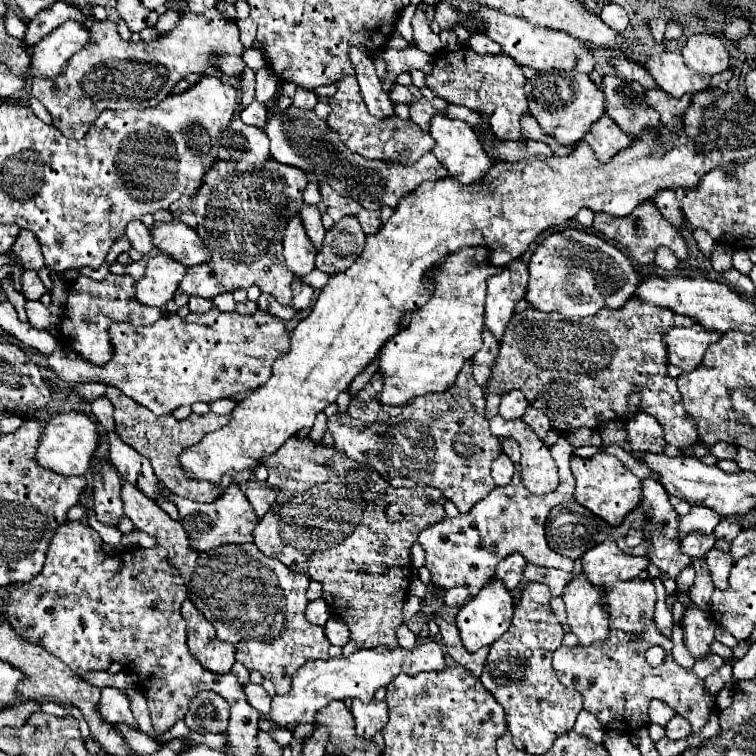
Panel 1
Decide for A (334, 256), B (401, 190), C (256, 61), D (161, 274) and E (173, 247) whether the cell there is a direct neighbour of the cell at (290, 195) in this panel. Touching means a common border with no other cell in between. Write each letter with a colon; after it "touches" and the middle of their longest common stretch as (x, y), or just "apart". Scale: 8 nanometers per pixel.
A: apart
B: touches (290, 164)
C: apart
D: touches (183, 278)
E: touches (200, 238)

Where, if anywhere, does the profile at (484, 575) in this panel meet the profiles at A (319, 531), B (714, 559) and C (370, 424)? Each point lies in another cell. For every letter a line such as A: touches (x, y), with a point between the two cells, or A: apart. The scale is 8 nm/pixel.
A: touches (428, 525)
B: apart
C: touches (477, 502)

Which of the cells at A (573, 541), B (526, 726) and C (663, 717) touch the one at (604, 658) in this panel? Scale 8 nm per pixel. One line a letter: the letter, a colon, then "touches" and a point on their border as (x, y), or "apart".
A: apart
B: touches (561, 682)
C: touches (660, 700)

